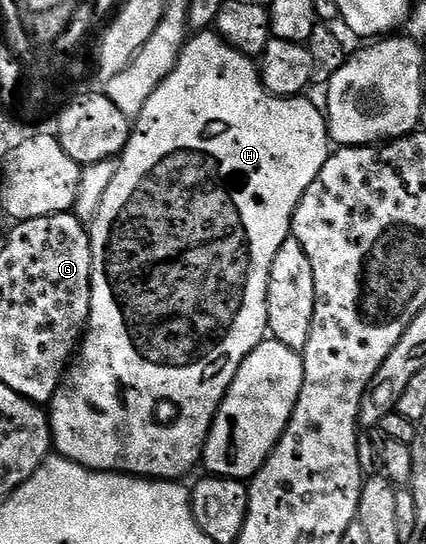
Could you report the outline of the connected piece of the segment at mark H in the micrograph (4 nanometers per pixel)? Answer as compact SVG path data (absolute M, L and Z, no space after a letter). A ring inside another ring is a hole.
M215 30L193 34L184 44L176 62L176 68L154 89L150 101L135 116L132 136L123 155L119 156L120 168L102 197L102 205L90 223L92 236L92 300L88 330L82 346L60 384L50 404L52 441L55 450L63 458L74 461L89 471L123 473L133 477L157 481L180 481L195 469L204 454L204 443L216 411L226 397L242 361L263 343L268 330L268 282L270 269L278 249L292 235L292 215L299 205L304 191L318 177L322 165L330 154L328 121L308 97L281 97L272 95L260 79L260 68L248 56L226 45Z

